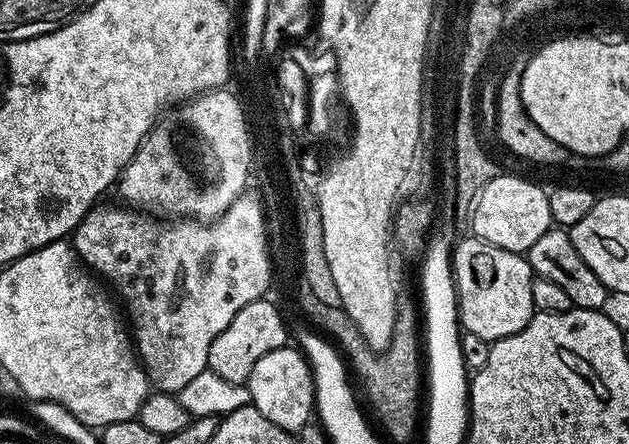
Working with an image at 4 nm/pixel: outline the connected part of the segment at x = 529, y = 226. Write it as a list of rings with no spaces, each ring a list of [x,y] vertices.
[[[501,172],[476,193],[469,212],[468,225],[473,226],[472,237],[482,238],[516,254],[525,254],[543,232],[554,225],[546,187],[536,186],[525,178]]]

